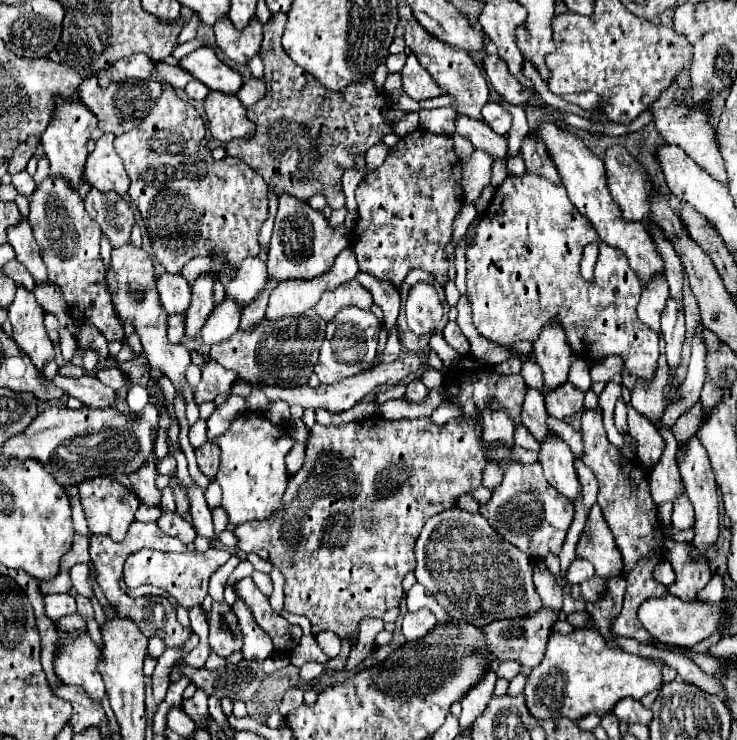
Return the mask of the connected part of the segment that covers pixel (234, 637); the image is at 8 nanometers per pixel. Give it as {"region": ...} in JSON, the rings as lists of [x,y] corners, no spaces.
{"region":[[[213,601],[209,613],[209,643],[213,653],[219,657],[229,657],[243,647],[243,635],[237,625],[237,617],[225,601]]]}

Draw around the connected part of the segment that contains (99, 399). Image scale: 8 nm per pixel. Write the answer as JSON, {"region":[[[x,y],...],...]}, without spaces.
{"region":[[[61,375],[53,377],[53,383],[65,391],[69,391],[71,397],[77,397],[83,405],[95,407],[95,409],[107,409],[115,403],[115,391],[107,385],[103,385],[93,375],[83,375],[79,379],[67,379]]]}

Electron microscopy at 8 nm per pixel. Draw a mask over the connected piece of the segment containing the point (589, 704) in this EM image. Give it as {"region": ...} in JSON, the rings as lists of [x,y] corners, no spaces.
{"region":[[[575,629],[569,635],[561,635],[551,631],[549,643],[547,643],[547,655],[541,665],[537,665],[525,683],[525,703],[531,715],[537,719],[555,719],[555,717],[567,717],[571,721],[579,721],[587,715],[605,715],[607,711],[613,711],[615,703],[623,697],[641,699],[643,695],[659,689],[663,683],[661,679],[661,661],[643,659],[637,655],[627,655],[623,649],[611,649],[605,639],[597,631],[589,629]]]}

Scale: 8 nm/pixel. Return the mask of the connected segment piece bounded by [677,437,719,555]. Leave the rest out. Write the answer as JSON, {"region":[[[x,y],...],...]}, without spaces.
{"region":[[[691,437],[691,441],[685,445],[683,451],[677,453],[677,457],[679,457],[679,471],[687,489],[687,497],[695,509],[695,539],[693,539],[695,551],[693,553],[705,555],[705,547],[715,543],[719,535],[719,509],[717,509],[719,501],[717,501],[717,487],[715,487],[715,477],[711,471],[711,461],[707,457],[705,447],[699,443],[697,437]]]}

